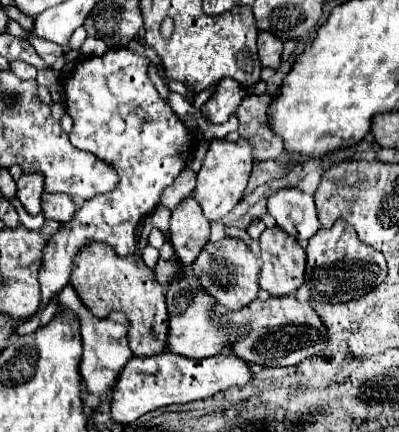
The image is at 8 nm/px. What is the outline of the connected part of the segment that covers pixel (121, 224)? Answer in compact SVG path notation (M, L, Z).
M116 47L100 57L80 59L72 73L62 79L66 111L74 121L70 143L112 165L120 181L110 193L84 201L74 217L62 223L46 243L40 261L42 267L38 269L42 307L68 285L70 263L82 243L90 243L90 239L104 241L118 257L132 255L136 251L136 229L140 221L158 207L162 191L174 183L188 163L194 135L176 117L170 105L160 99L148 77L148 65L148 57Z

